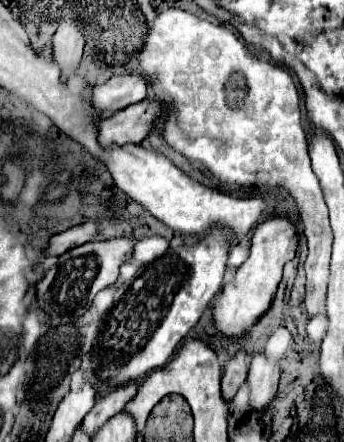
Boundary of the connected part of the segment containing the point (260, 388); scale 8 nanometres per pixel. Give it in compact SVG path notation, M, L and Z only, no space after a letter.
M264 351L254 353L252 363L250 363L250 373L248 373L250 405L254 409L260 411L270 405L278 389L278 379L280 379L280 367L268 361Z

